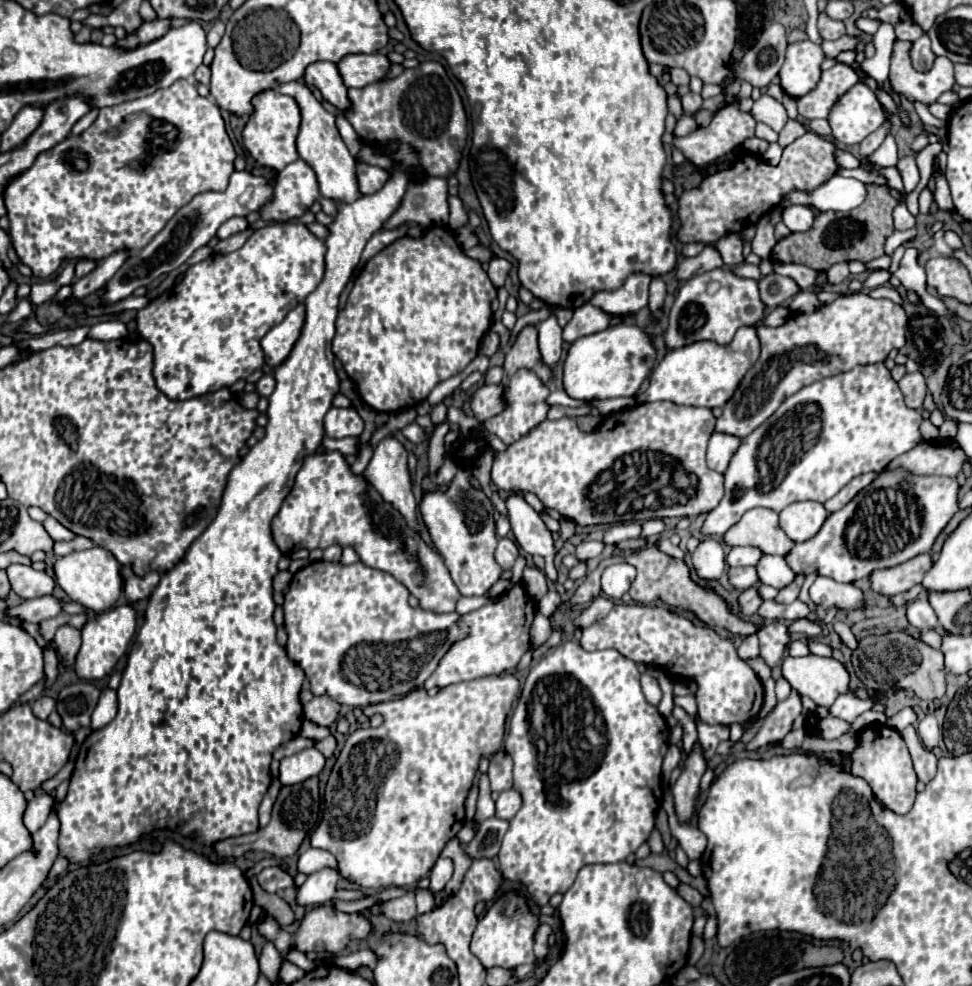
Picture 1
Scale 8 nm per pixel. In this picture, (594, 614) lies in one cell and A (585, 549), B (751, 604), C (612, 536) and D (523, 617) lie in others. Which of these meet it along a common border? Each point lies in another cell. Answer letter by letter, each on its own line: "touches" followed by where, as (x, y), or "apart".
A: apart
B: apart
C: apart
D: apart

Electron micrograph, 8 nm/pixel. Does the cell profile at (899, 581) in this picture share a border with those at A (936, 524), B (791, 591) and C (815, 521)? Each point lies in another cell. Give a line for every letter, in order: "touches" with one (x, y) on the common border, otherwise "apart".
A: touches (899, 563)
B: apart
C: apart

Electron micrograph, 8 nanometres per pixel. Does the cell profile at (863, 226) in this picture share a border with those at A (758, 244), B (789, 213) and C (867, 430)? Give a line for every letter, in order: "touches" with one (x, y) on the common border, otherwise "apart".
A: touches (772, 249)
B: touches (806, 229)
C: apart

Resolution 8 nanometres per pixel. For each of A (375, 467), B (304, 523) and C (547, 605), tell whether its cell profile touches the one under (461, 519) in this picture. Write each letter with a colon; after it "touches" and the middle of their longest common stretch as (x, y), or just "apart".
A: touches (420, 518)
B: touches (445, 565)
C: apart

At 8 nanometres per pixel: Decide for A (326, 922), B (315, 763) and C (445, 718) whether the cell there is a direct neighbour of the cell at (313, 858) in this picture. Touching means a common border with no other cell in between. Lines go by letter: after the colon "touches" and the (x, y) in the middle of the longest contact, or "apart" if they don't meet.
A: apart
B: apart
C: touches (329, 853)

